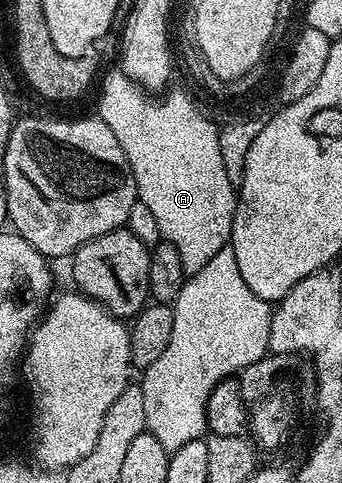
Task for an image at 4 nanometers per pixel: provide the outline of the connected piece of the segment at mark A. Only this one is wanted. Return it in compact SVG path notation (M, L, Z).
M134 82L132 84L100 84L96 114L97 117L102 119L104 124L108 124L108 128L112 128L112 136L116 136L120 148L124 148L124 156L128 156L128 164L132 168L132 176L136 180L138 201L148 204L152 216L156 216L156 220L160 223L160 232L163 239L172 243L176 248L176 252L180 252L180 264L184 264L187 275L191 275L200 272L200 268L204 268L204 264L208 264L208 260L212 260L212 256L216 256L216 252L220 252L220 248L224 248L229 243L232 224L234 223L234 209L238 207L238 199L236 197L236 189L231 181L228 180L223 157L220 154L219 127L215 124L213 126L198 111L197 104L184 91L173 90L171 89L169 92L163 93L161 96L151 96Z

